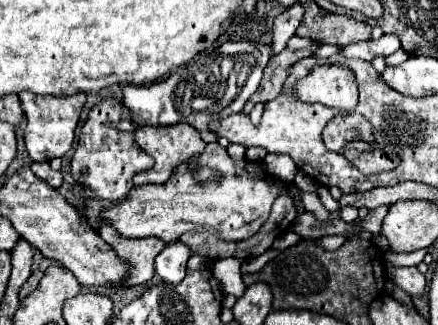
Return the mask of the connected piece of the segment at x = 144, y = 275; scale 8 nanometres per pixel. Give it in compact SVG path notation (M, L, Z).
M107 225L99 229L99 235L117 253L119 259L131 265L127 279L121 283L123 289L151 281L155 273L153 261L165 247L163 241L157 241L155 237L149 237L145 241L121 241L121 237L117 237L117 233L113 233L113 229L109 229Z

